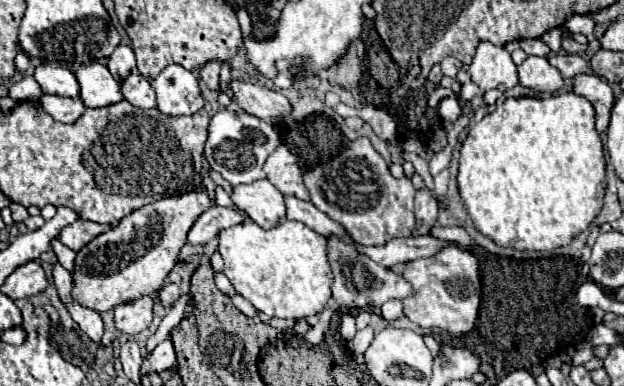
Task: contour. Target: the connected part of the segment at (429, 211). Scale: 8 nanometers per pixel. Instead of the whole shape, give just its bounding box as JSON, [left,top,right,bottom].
[411,190,437,236]

